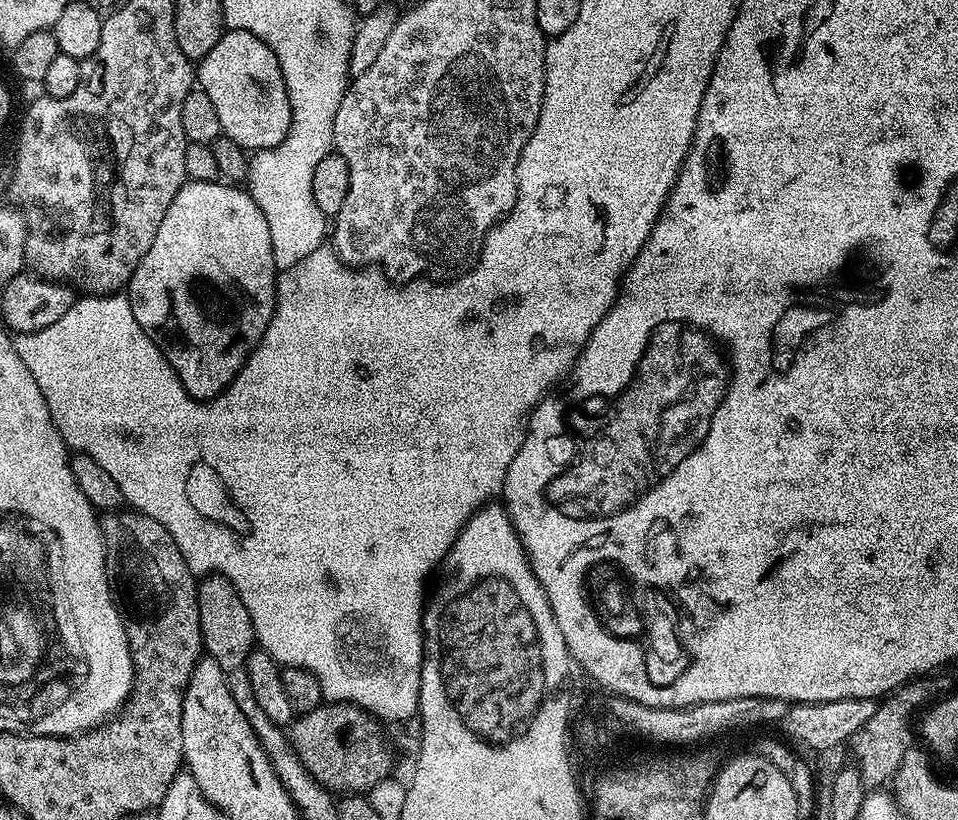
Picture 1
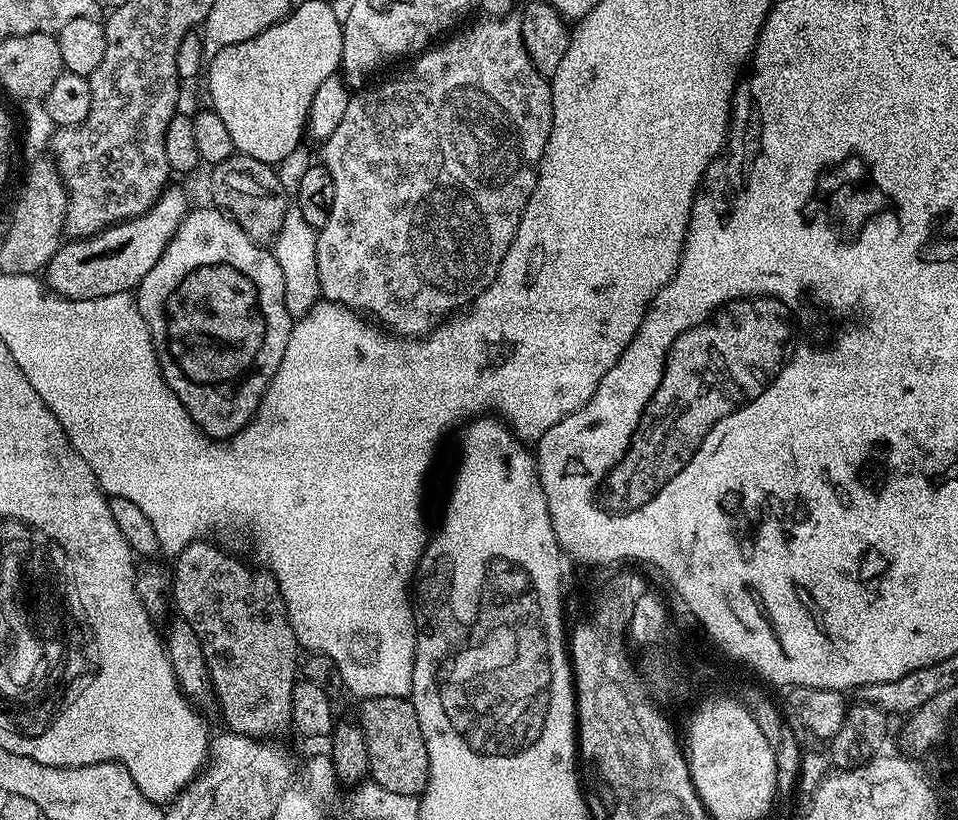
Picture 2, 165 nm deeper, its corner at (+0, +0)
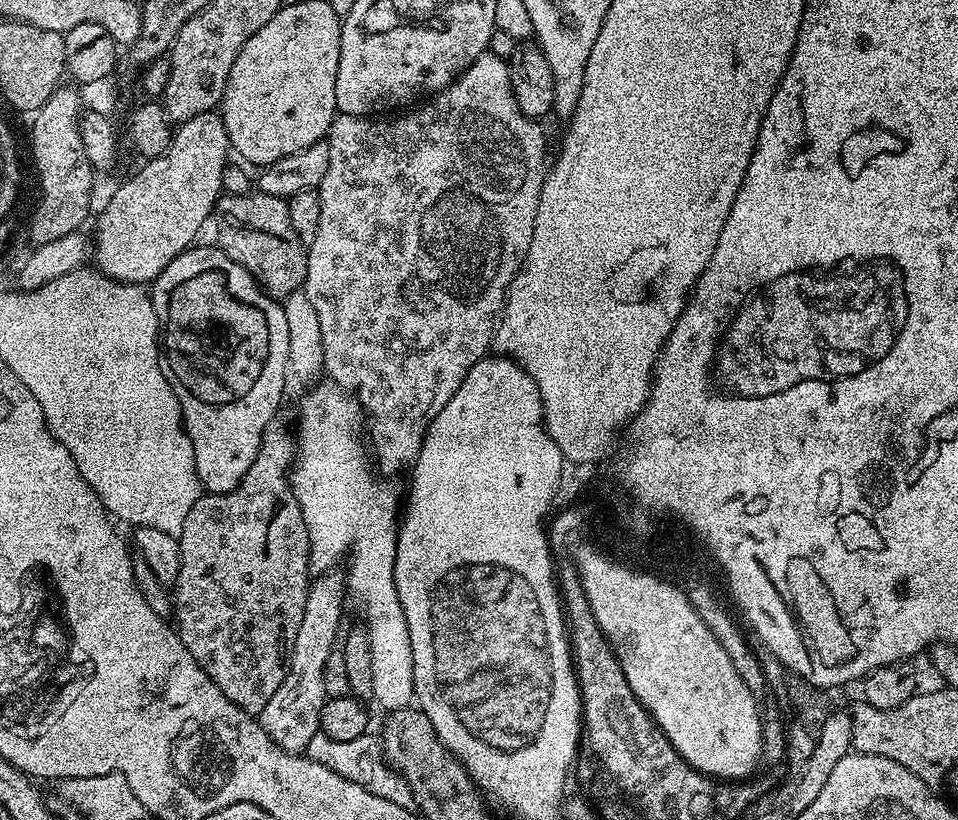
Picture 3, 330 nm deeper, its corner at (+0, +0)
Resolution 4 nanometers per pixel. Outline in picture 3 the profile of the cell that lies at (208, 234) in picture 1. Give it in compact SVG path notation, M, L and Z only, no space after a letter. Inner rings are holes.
M193 246L188 251L178 254L166 270L150 285L152 293L152 305L154 314L158 318L160 327L160 365L162 374L166 374L166 382L174 390L174 394L180 403L180 413L184 415L184 428L188 432L188 437L194 450L194 462L196 463L196 473L200 479L203 491L211 494L214 492L229 492L234 490L242 482L246 470L256 461L256 456L260 453L260 443L264 441L264 431L274 418L277 412L281 411L280 399L284 396L284 380L286 384L286 373L288 372L288 351L290 350L290 334L286 334L286 314L283 303L277 302L269 296L250 273L238 262L231 260L225 252L221 252L215 246L200 248Z

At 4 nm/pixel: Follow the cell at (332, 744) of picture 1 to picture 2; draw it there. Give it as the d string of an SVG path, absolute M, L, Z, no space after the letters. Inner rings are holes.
M374 696L359 701L358 723L368 742L370 780L394 794L419 797L428 784L428 751L408 696Z

